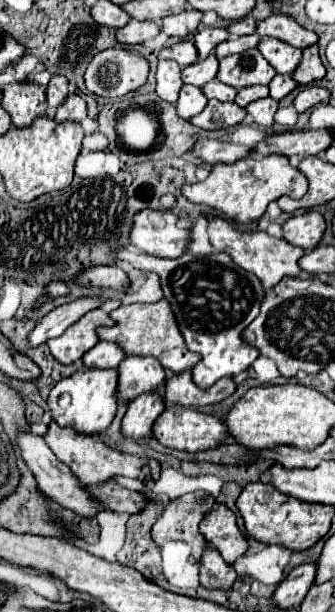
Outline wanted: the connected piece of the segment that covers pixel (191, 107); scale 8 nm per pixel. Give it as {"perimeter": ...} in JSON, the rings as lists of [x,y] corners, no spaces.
{"perimeter":[[[184,84],[182,90],[180,90],[180,98],[176,102],[176,114],[180,118],[184,118],[184,120],[190,120],[192,116],[202,112],[206,102],[208,102],[208,98],[202,94],[200,88]]]}

